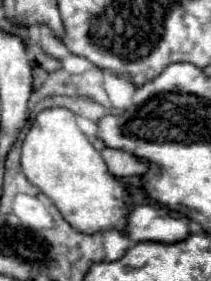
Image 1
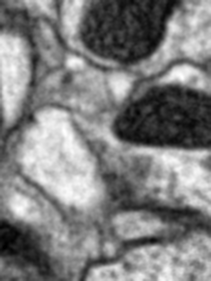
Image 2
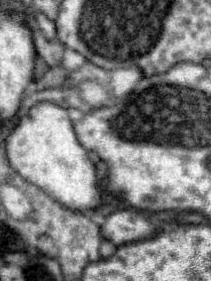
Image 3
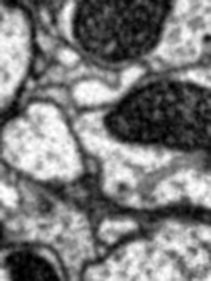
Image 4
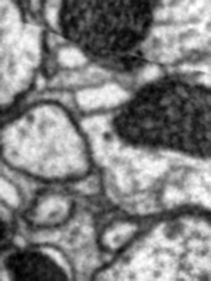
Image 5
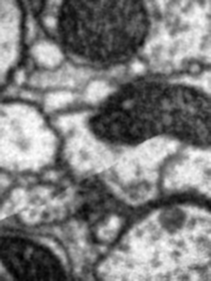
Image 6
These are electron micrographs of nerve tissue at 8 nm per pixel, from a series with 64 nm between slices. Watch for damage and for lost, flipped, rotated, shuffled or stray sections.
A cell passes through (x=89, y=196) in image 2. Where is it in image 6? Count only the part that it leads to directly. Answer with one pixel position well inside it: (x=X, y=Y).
(x=15, y=136)

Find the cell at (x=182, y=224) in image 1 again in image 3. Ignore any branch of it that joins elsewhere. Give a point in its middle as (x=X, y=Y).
(x=123, y=227)

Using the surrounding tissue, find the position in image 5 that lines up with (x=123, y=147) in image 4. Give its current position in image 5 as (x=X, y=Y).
(x=134, y=152)

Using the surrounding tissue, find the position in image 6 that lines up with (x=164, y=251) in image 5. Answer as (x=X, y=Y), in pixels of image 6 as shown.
(x=163, y=241)

